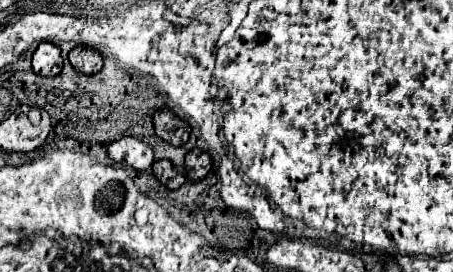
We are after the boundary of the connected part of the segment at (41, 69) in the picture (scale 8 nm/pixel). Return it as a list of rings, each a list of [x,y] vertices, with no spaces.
[[[40,43],[32,55],[34,73],[42,77],[54,77],[62,71],[62,55],[60,47],[54,43]]]

